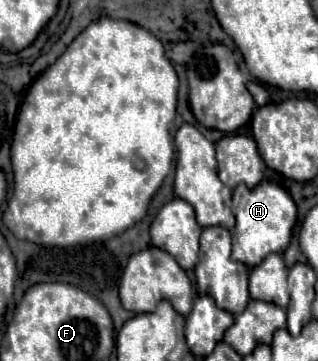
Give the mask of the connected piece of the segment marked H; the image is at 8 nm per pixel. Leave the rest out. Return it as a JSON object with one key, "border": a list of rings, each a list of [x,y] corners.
{"border":[[[262,180],[258,186],[237,186],[232,194],[232,212],[236,223],[230,230],[232,236],[232,258],[246,266],[258,266],[268,254],[282,254],[290,242],[292,230],[297,223],[297,207],[292,196],[278,184]]]}

